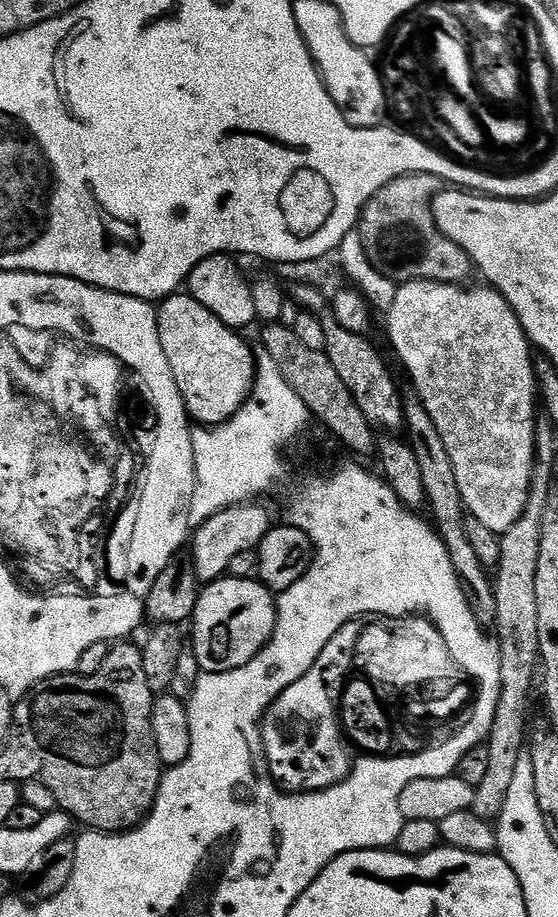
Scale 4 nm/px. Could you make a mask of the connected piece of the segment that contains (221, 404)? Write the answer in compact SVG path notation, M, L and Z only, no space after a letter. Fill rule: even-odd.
M173 294L159 301L156 313L158 330L155 335L162 338L162 350L166 350L166 362L170 362L170 374L174 374L174 382L178 382L178 390L182 394L182 402L189 417L200 426L224 424L244 405L246 398L252 393L252 384L256 380L254 351L252 352L251 346L240 337L243 335L237 329L228 328L191 295L180 295Z

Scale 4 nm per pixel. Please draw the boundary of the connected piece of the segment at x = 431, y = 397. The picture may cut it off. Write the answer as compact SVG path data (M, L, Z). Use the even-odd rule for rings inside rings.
M432 280L405 281L397 287L394 302L387 309L388 338L399 360L406 368L412 384L416 390L415 395L430 414L434 426L438 429L439 437L446 448L446 454L450 458L451 469L454 470L454 478L458 480L460 497L464 500L467 515L478 518L482 526L494 530L498 534L510 530L514 522L523 514L528 501L528 491L532 485L532 467L536 465L536 421L538 419L538 395L534 363L530 350L531 343L524 332L516 311L509 306L503 295L490 286L484 288L468 288L469 286L442 284Z

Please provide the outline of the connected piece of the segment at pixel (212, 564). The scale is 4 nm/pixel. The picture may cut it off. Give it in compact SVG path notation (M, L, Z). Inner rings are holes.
M260 502L237 504L234 508L222 508L214 518L199 525L190 536L190 563L196 571L196 578L201 582L219 580L227 573L230 558L238 554L253 551L262 542L262 538L273 527L274 520L268 517Z

